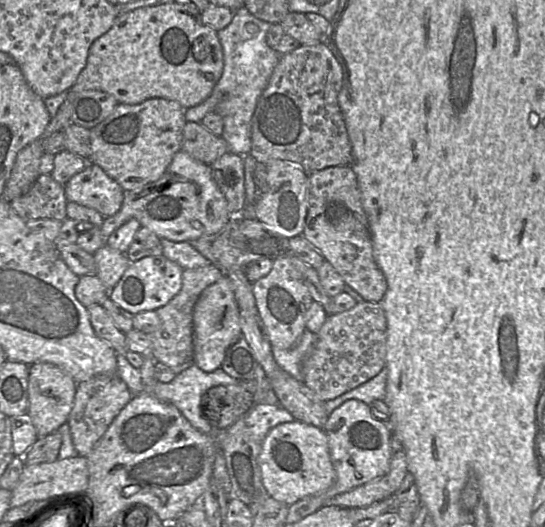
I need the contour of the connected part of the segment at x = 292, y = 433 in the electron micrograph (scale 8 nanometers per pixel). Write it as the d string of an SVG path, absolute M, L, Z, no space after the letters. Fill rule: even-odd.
M297 420L270 430L262 442L258 462L263 485L269 495L288 506L327 490L336 481L325 431Z

